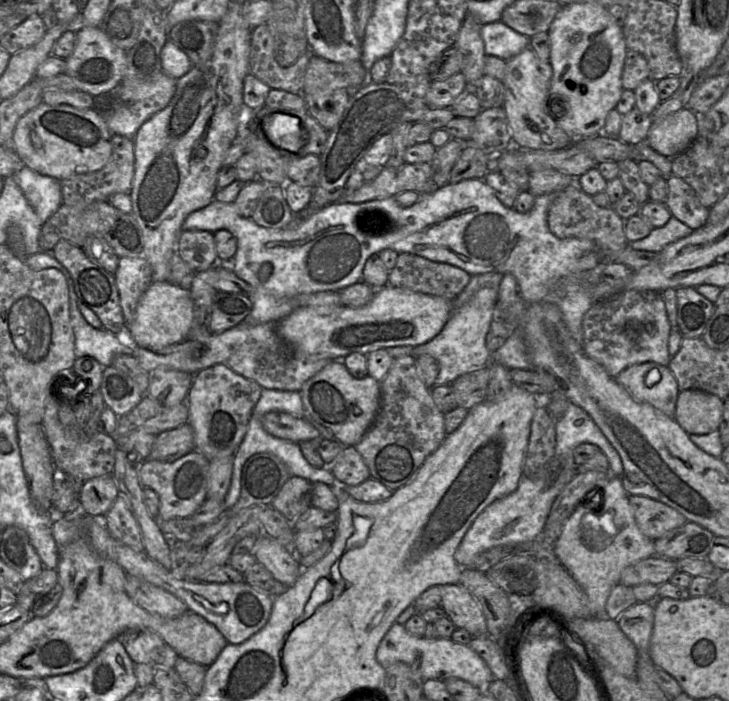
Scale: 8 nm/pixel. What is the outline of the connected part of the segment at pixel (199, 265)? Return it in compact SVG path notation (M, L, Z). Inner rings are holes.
M183 230L179 236L177 252L195 273L207 271L218 262L214 235L203 230Z

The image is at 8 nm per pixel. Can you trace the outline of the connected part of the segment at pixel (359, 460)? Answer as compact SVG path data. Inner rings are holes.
M344 446L329 469L344 486L356 486L370 478L369 468L354 446Z

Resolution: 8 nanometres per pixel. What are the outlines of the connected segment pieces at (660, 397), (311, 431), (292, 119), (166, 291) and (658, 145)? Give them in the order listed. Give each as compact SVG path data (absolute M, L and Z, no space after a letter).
M654 362L633 364L622 370L615 379L636 400L648 403L674 418L680 389L668 366Z
M268 412L261 418L264 430L281 439L299 443L321 437L320 431L307 419L284 412Z
M282 112L261 117L260 124L267 141L274 147L298 152L308 141L308 133L299 118Z
M153 281L141 296L133 322L126 327L126 338L141 347L159 349L188 338L195 319L190 291L164 281Z
M684 107L652 122L646 143L659 154L673 158L685 151L698 136L696 114Z

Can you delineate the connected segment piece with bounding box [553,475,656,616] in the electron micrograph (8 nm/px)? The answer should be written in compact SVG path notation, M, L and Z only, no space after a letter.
M610 475L602 487L602 495L590 505L588 497L591 495L588 493L566 520L553 553L585 591L596 616L597 613L605 613L609 594L619 584L623 569L655 556L656 552L654 541L640 531L635 521L630 495L624 489L621 477Z

